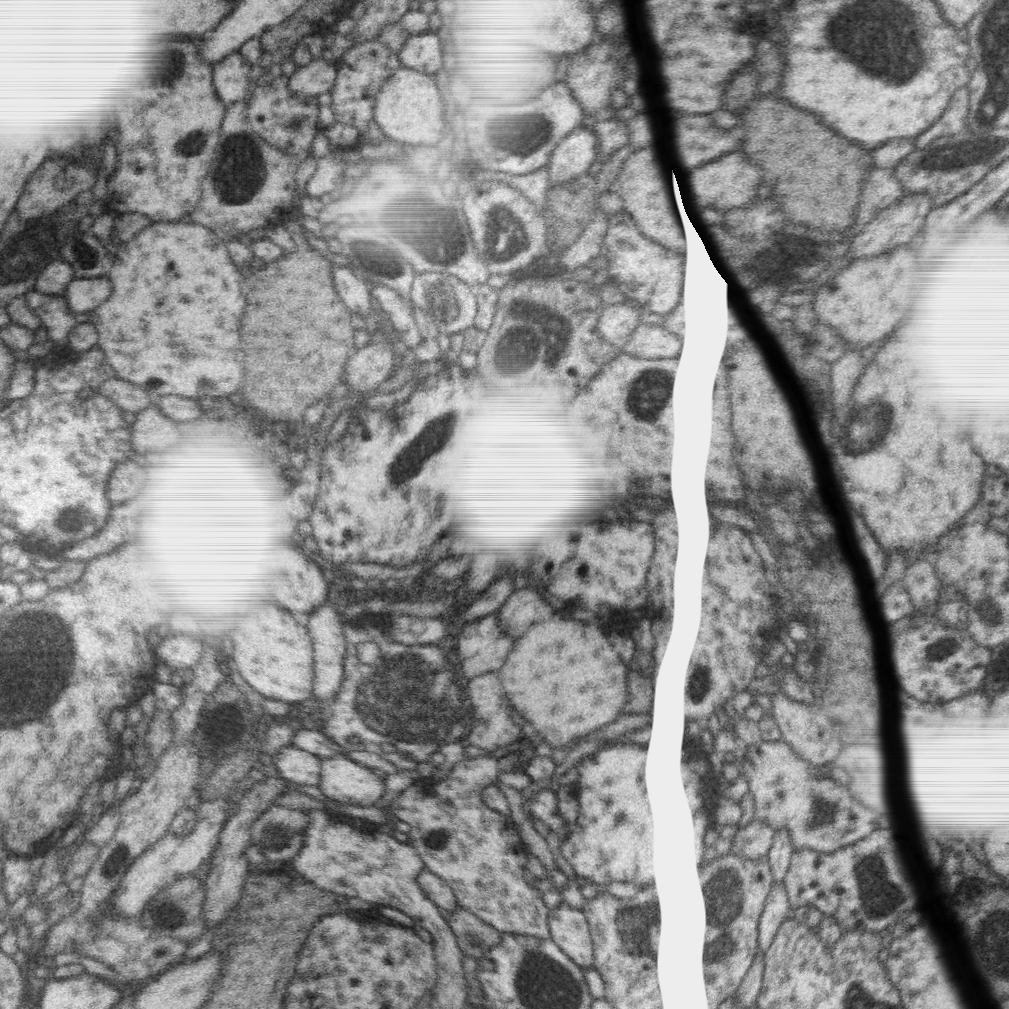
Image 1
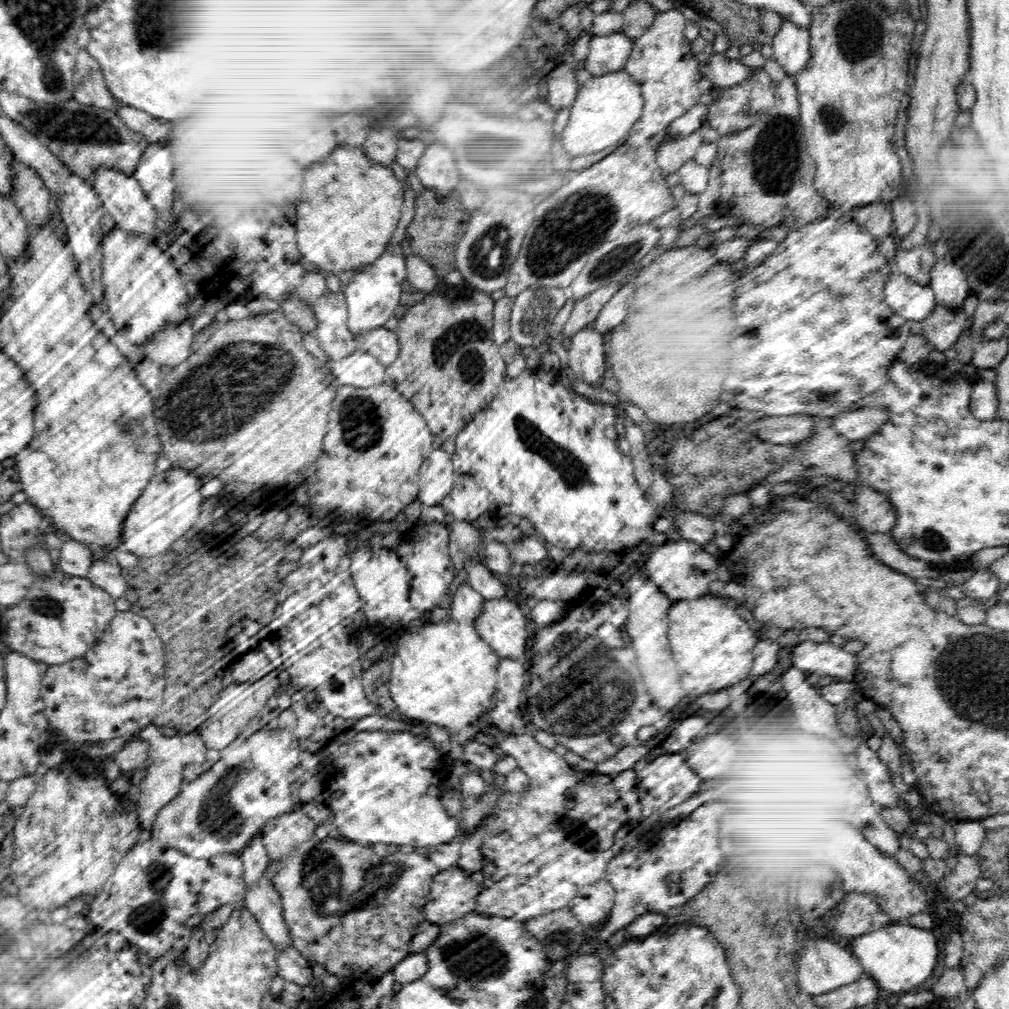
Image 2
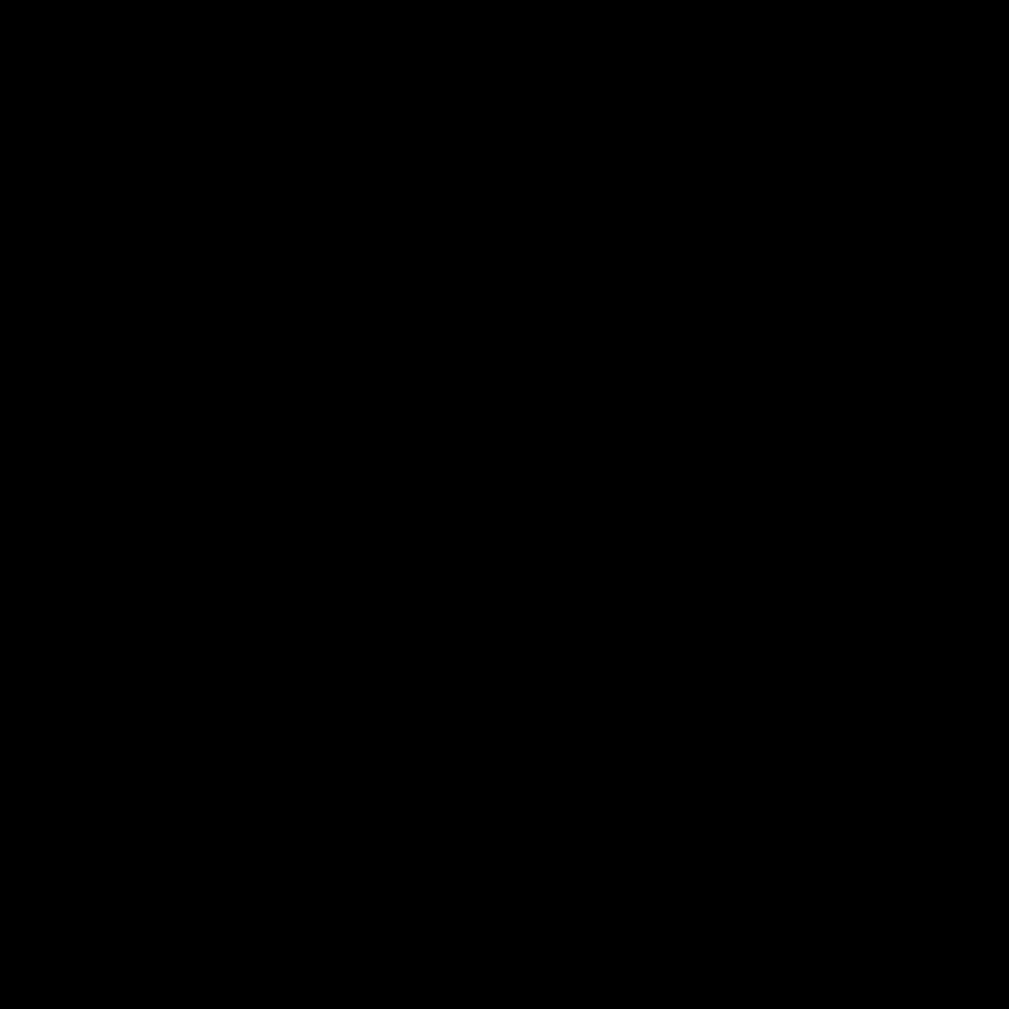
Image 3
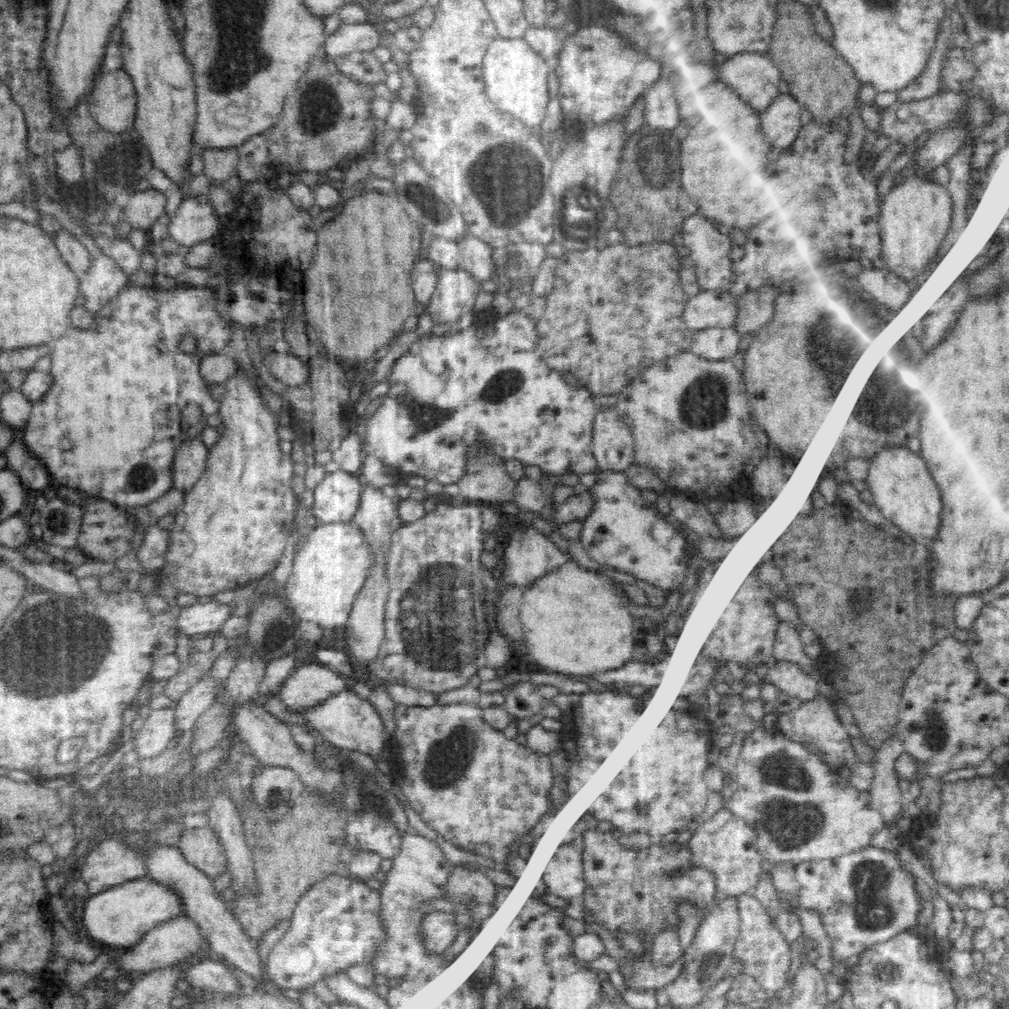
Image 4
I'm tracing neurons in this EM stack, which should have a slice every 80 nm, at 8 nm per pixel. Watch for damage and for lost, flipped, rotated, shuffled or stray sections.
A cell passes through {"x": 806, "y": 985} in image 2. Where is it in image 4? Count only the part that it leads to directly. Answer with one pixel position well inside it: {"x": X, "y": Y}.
{"x": 165, "y": 944}

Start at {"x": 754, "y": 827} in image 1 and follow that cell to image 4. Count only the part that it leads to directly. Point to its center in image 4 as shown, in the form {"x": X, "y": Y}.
{"x": 724, "y": 846}

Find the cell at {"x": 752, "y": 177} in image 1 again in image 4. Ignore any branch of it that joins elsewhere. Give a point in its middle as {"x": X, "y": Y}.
{"x": 781, "y": 121}

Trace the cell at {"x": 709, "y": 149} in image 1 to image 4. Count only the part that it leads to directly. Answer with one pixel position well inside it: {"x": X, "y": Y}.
{"x": 755, "y": 77}

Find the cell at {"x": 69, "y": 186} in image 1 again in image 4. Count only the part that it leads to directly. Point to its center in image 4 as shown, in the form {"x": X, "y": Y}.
{"x": 113, "y": 102}

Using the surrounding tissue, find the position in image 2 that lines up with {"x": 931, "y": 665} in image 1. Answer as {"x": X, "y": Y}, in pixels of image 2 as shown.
{"x": 62, "y": 625}

